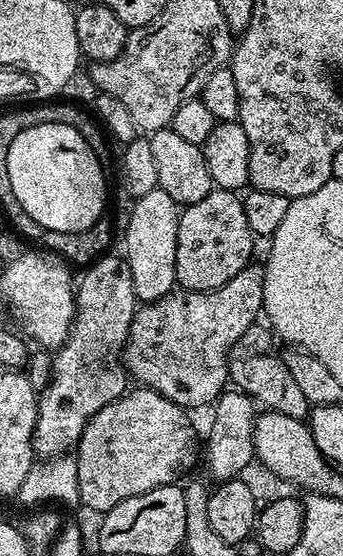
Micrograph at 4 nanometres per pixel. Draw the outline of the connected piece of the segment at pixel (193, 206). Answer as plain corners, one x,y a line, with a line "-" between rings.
212,189
208,197
187,203
178,216
176,237
176,283
183,291
220,289
251,266
256,237
248,229
241,198
232,191

